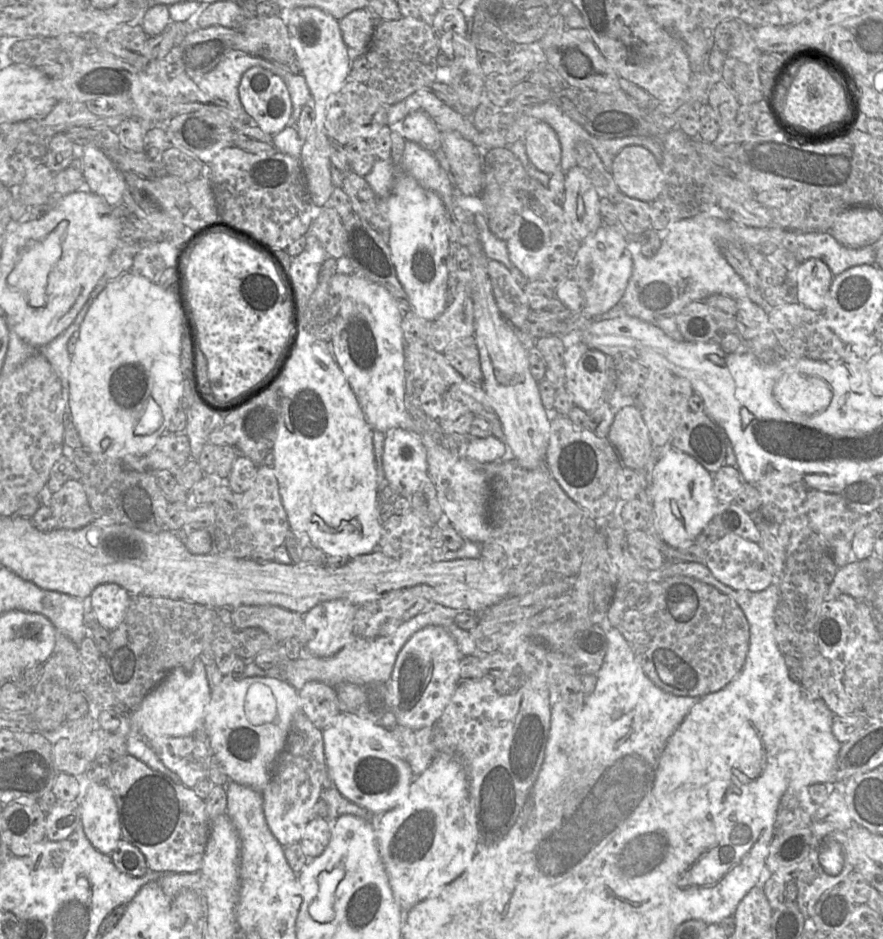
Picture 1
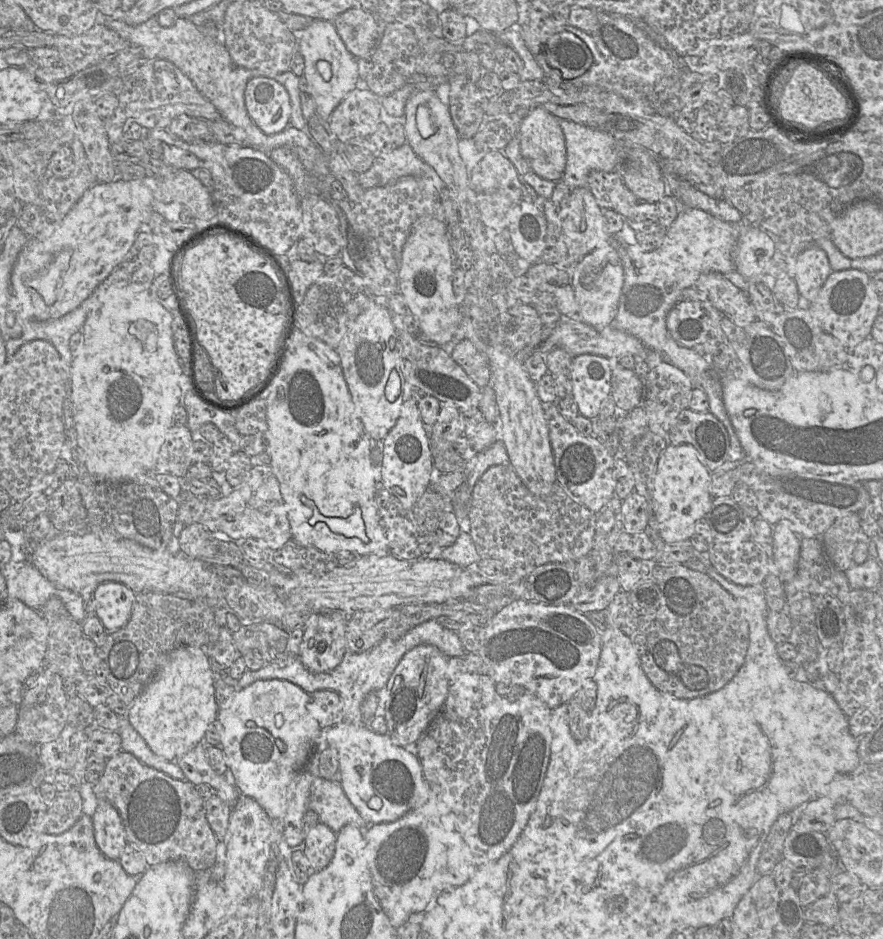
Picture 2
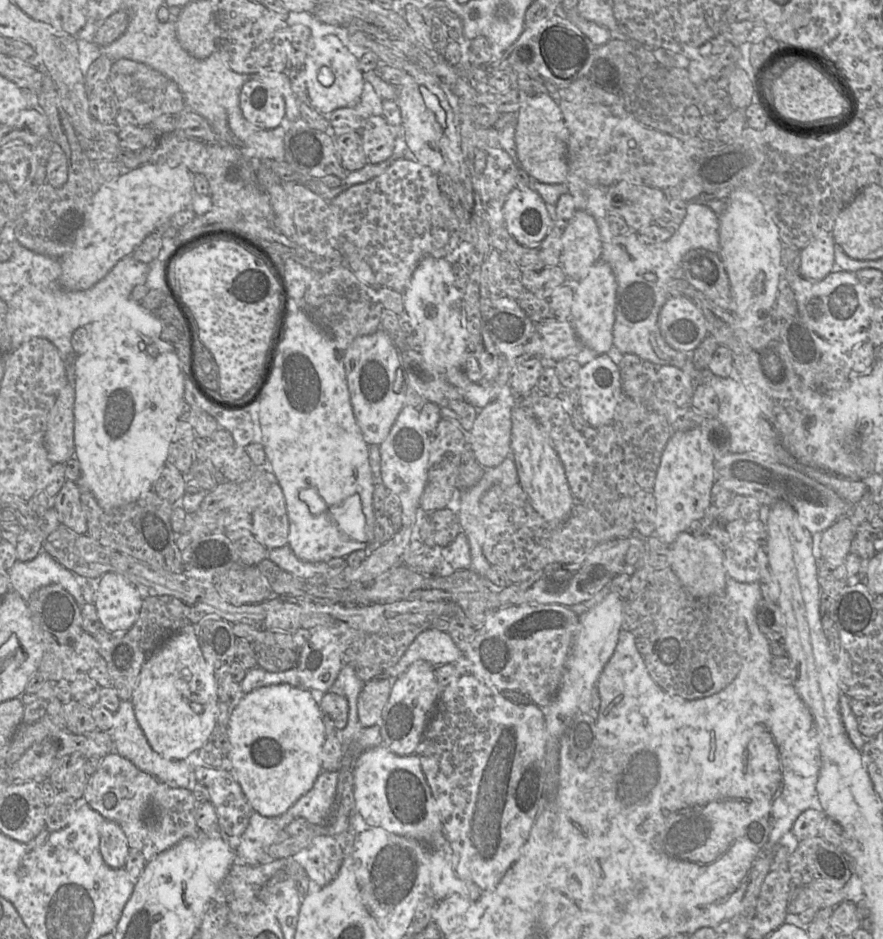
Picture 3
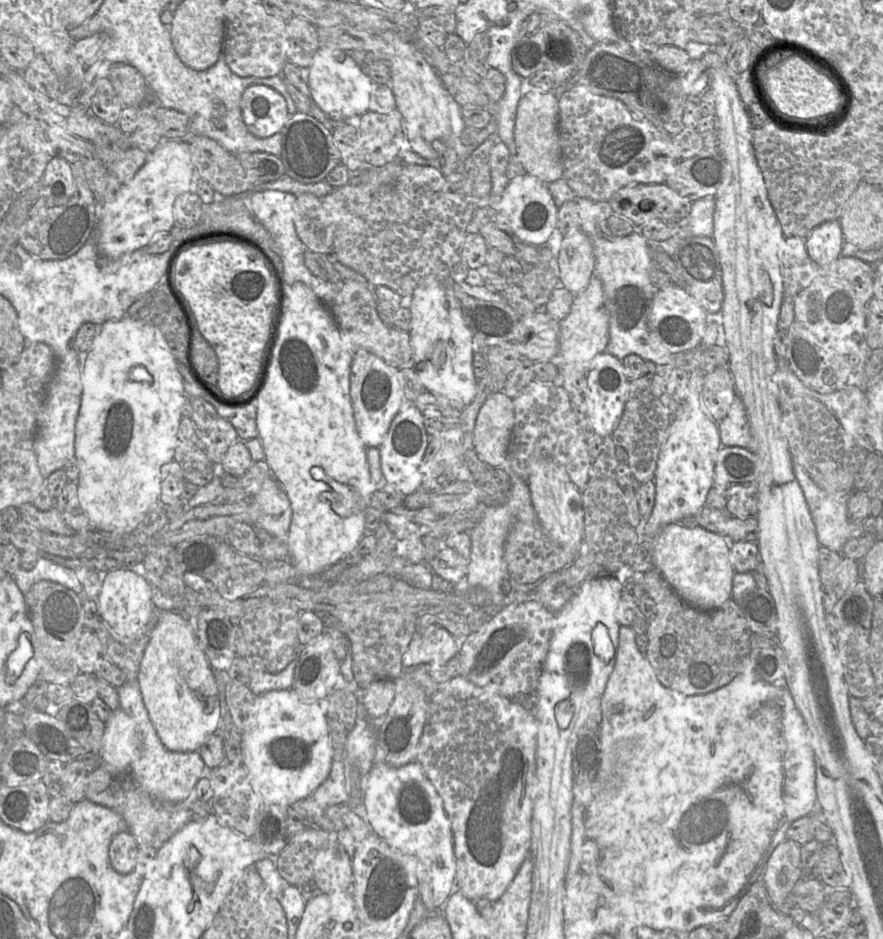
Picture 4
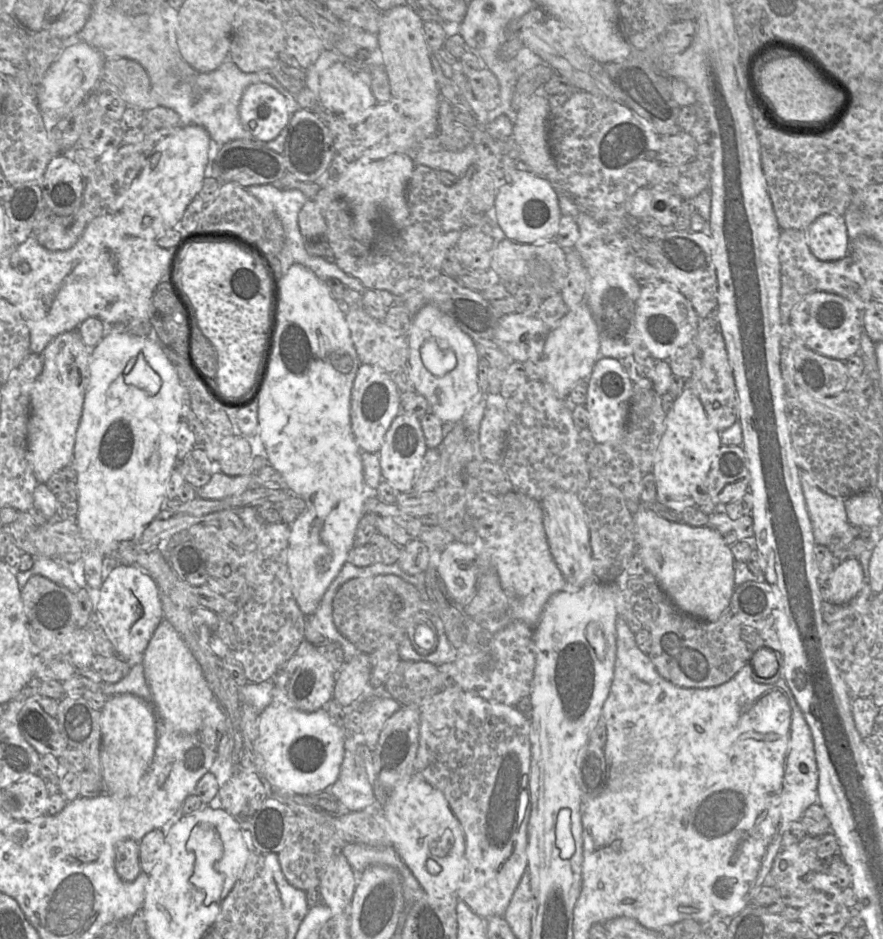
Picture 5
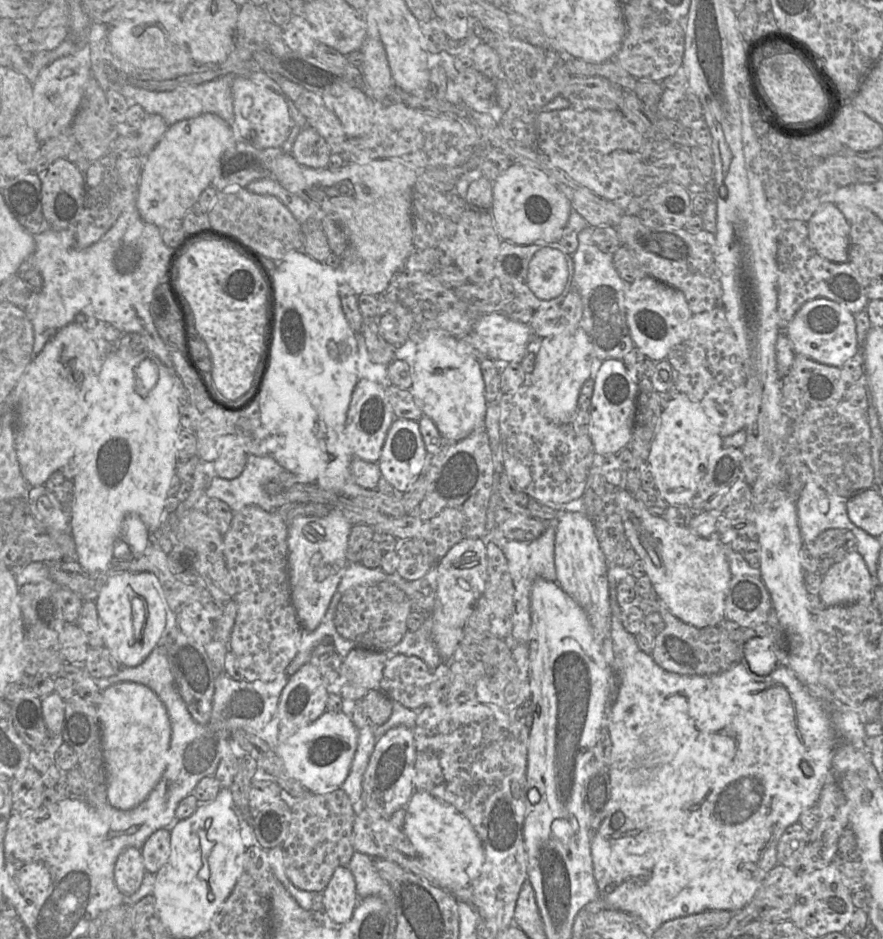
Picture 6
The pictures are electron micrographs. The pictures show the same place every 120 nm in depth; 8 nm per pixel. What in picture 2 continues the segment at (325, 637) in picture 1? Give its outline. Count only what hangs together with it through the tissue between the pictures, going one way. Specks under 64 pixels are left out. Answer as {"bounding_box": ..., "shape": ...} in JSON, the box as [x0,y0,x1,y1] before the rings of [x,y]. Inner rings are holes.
{"bounding_box":[300,611,347,672],"shape":[[[341,611],[310,613],[303,626],[300,661],[313,672],[333,670],[347,652],[347,615]]]}

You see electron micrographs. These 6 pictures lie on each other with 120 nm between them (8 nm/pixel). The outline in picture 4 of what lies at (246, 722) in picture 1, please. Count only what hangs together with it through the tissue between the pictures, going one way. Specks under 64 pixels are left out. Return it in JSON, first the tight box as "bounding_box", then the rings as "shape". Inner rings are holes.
{"bounding_box":[242,689,333,805],"shape":[[[292,689],[273,690],[254,700],[254,723],[242,734],[244,766],[262,804],[291,805],[309,797],[328,777],[333,750],[327,718],[317,702],[303,702]]]}

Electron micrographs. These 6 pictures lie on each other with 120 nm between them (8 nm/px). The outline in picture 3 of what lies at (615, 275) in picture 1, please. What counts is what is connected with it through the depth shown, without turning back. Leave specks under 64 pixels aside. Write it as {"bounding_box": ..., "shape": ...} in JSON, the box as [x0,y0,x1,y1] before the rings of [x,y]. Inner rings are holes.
{"bounding_box":[569,259,617,355],"shape":[[[601,259],[589,269],[574,290],[574,301],[569,321],[580,342],[598,355],[608,353],[613,347],[616,292],[617,282],[615,275],[611,267]]]}

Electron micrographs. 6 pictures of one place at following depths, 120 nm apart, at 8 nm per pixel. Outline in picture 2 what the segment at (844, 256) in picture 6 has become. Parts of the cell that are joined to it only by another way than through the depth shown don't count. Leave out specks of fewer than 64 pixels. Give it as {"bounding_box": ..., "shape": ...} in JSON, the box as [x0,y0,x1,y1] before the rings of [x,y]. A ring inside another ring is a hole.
{"bounding_box":[794,247,832,304],"shape":[[[807,247],[799,253],[794,265],[794,280],[803,304],[810,304],[832,273],[826,253],[818,247]]]}

